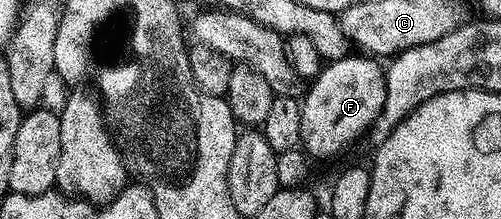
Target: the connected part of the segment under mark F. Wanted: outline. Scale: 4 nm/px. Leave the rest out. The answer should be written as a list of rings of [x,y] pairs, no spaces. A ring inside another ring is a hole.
[[[349,54],[321,67],[320,75],[309,83],[312,85],[309,86],[308,93],[302,96],[300,106],[302,110],[302,134],[300,139],[309,157],[332,156],[335,152],[342,151],[347,144],[354,143],[363,132],[365,135],[371,129],[386,102],[385,69],[382,67],[381,61],[376,58],[369,58],[364,54],[358,55],[360,56]]]

